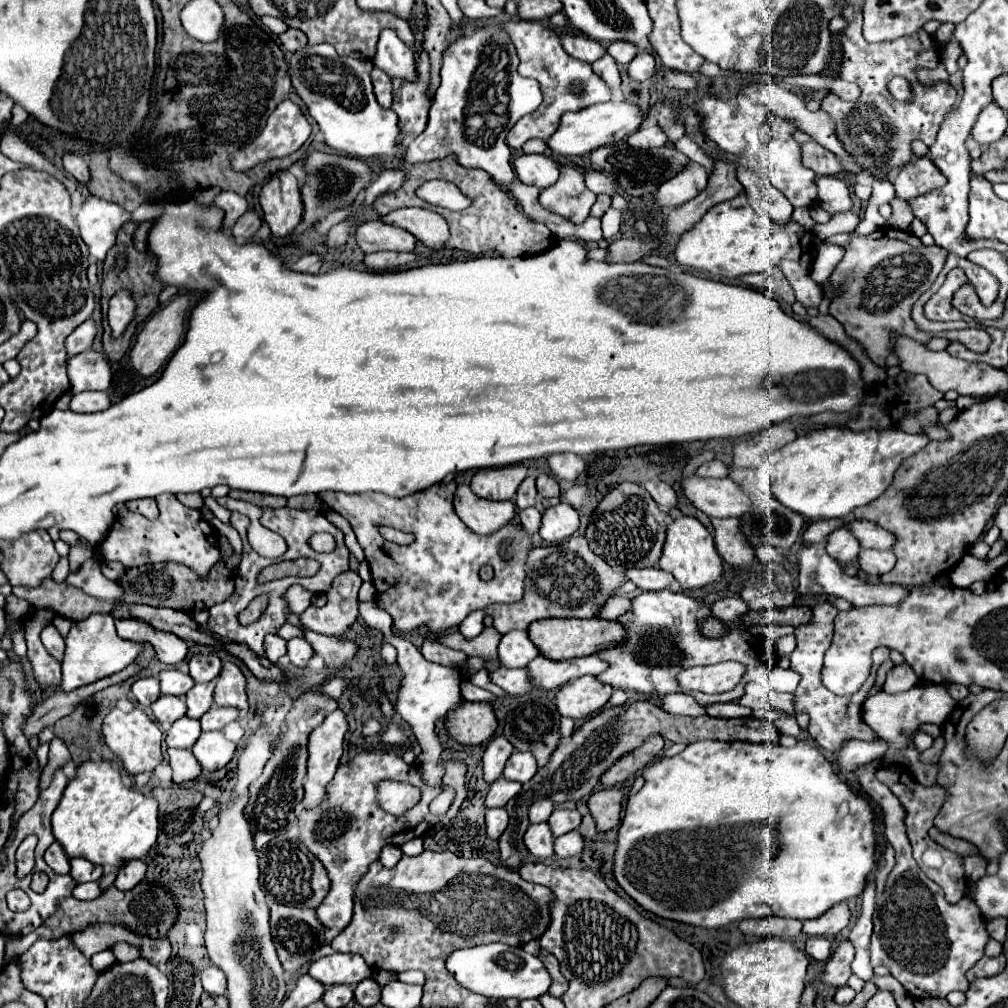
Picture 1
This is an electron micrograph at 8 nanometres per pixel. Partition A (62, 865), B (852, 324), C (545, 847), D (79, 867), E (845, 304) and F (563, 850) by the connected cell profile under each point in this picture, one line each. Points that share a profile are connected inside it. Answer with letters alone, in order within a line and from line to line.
A
B E
C
D
F

